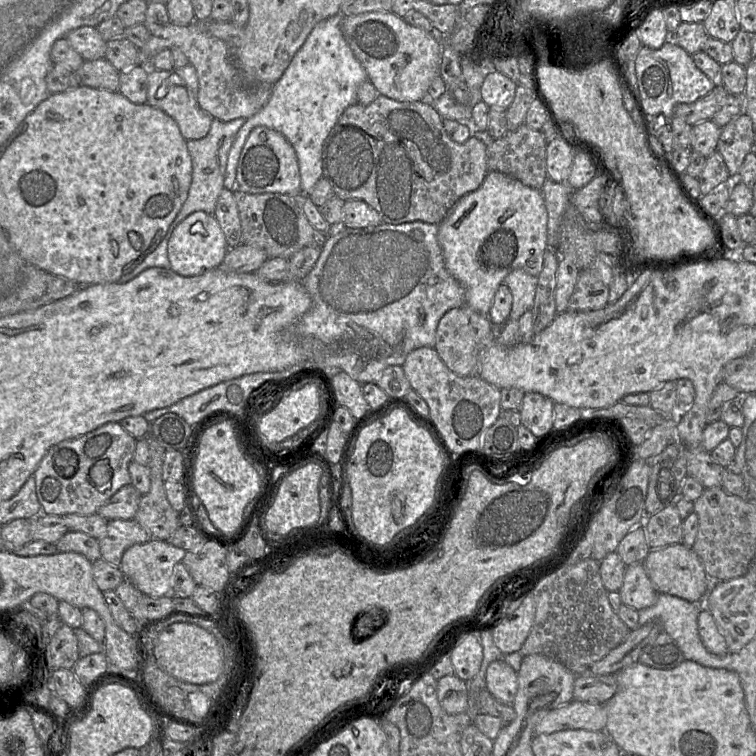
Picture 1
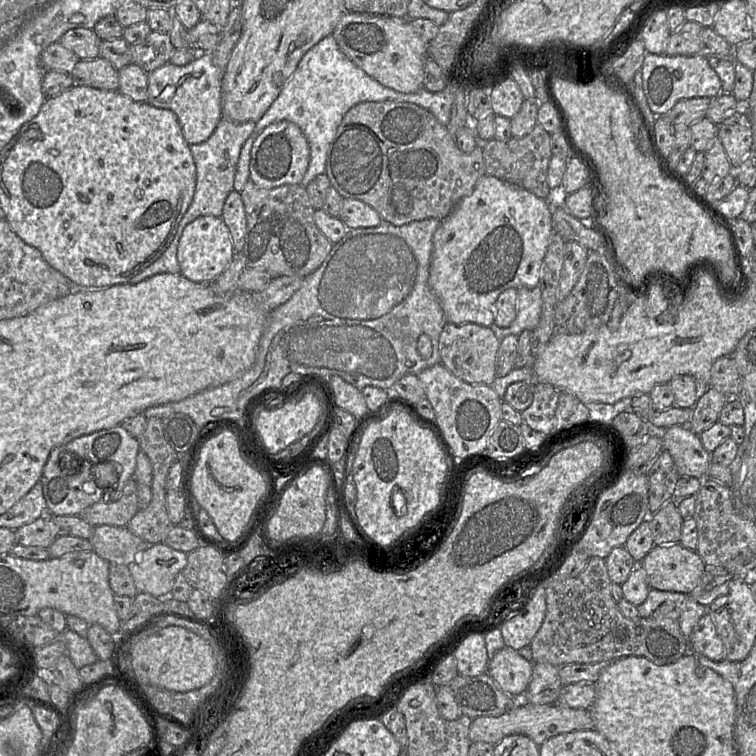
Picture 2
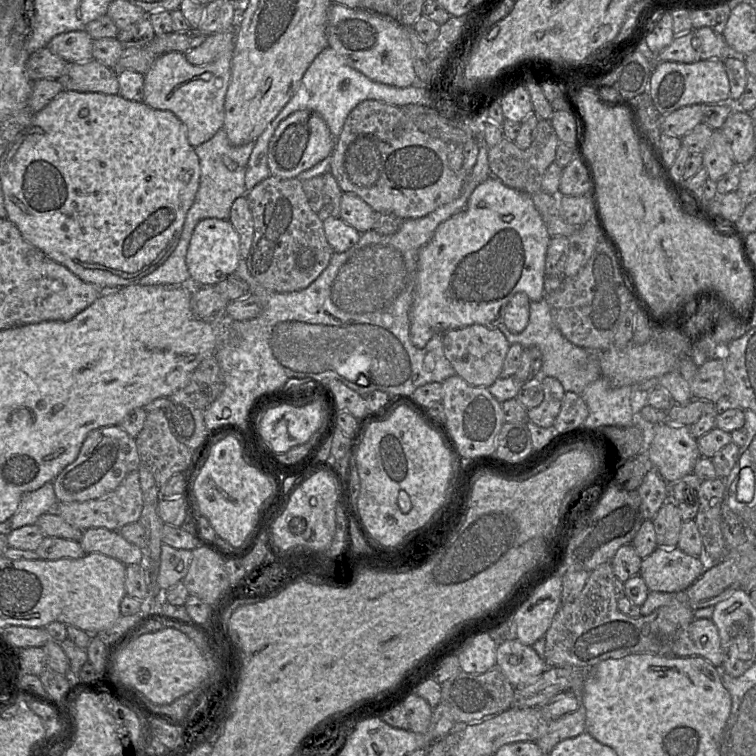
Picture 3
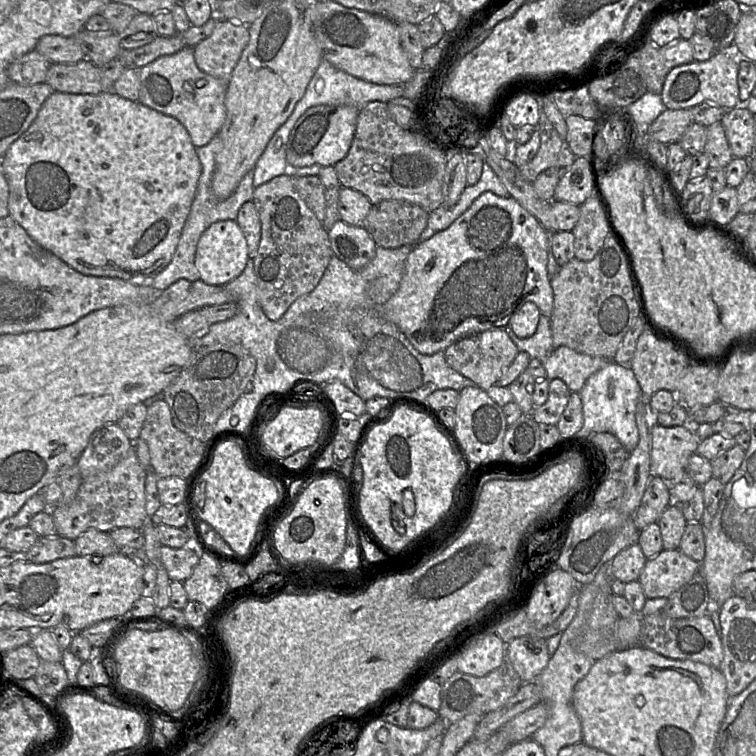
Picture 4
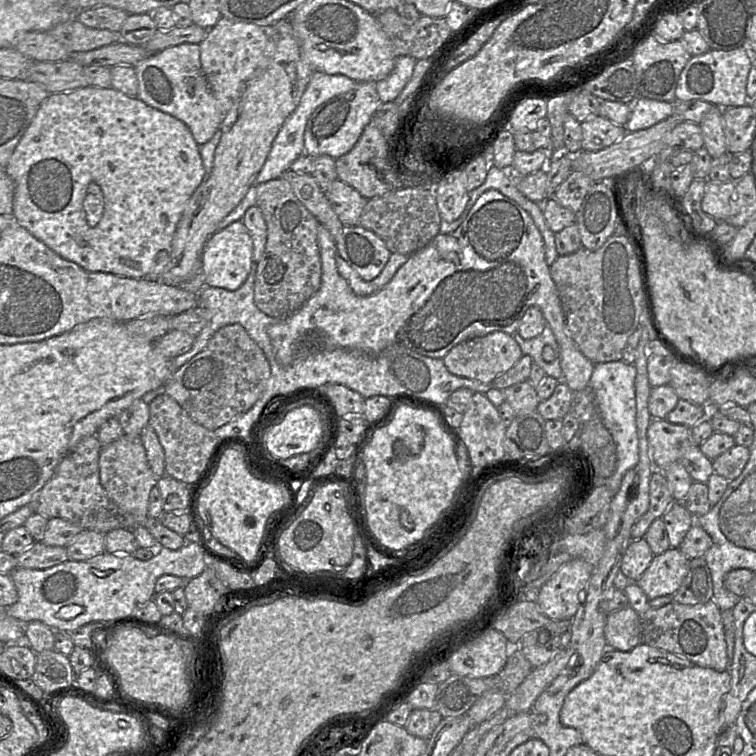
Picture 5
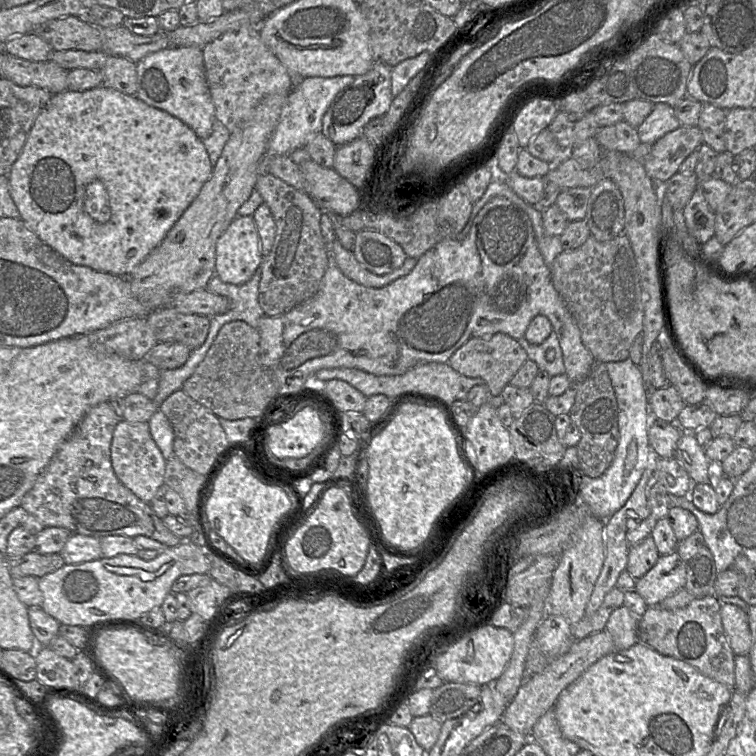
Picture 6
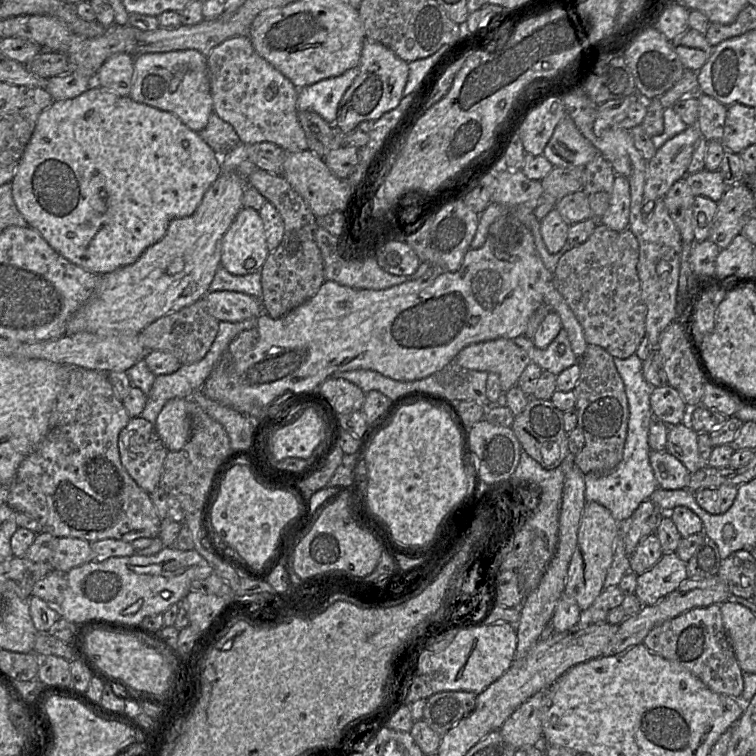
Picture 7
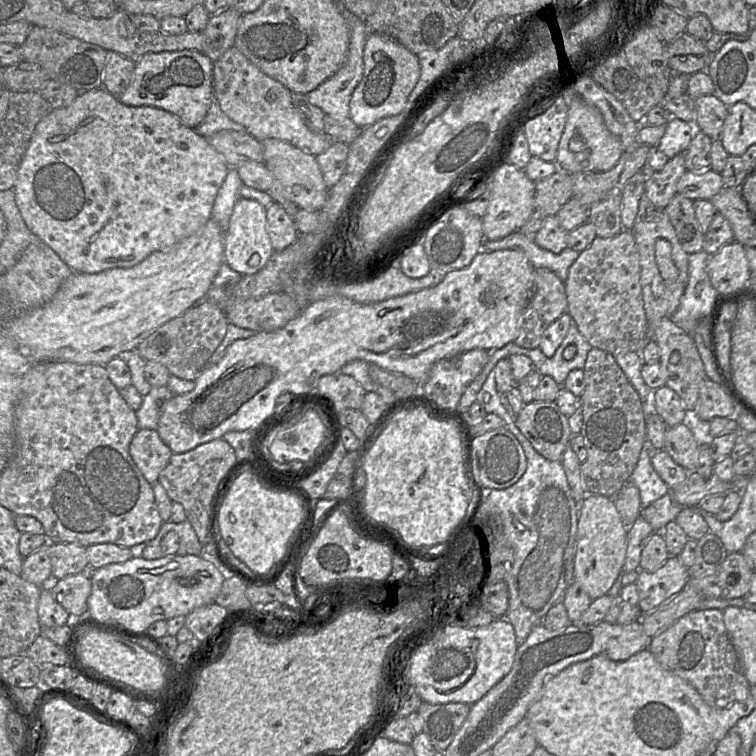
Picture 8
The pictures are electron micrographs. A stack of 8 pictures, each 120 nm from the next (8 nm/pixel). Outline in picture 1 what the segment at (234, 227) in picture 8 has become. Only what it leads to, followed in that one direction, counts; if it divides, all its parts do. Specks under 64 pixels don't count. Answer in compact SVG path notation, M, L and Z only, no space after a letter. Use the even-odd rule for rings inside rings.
M193 212L177 225L168 241L170 269L185 277L201 275L220 267L228 249L225 234L214 215Z

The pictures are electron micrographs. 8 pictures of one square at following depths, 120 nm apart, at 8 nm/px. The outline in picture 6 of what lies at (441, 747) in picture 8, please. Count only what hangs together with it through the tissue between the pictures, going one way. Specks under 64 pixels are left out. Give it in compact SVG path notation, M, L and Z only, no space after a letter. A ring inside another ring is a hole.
M444 682L433 690L429 714L441 723L457 718L477 704L481 689L471 683Z

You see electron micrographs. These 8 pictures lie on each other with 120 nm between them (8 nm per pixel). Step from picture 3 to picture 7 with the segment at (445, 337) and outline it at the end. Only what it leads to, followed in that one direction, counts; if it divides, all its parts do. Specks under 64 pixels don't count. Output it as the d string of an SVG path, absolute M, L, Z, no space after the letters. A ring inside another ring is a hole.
M498 338L464 347L455 356L453 364L466 370L496 373L499 376L502 392L506 392L516 385L519 376L530 362L529 355L512 339Z

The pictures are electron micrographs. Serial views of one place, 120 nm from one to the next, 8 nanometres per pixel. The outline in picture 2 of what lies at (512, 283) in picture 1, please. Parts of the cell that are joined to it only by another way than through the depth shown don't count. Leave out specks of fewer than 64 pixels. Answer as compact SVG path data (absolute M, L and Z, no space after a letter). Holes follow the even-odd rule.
M539 286L534 288L517 289L517 314L515 320L508 327L499 327L495 323L490 325L499 341L508 335L518 336L523 330L534 330L540 320L542 309L542 296Z

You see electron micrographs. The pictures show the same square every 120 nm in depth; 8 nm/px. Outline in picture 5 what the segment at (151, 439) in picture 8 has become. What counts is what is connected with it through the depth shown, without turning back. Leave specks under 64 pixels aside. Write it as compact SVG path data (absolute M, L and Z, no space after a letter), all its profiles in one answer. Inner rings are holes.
M123 434L119 439L103 446L99 457L99 478L108 498L123 512L132 514L136 526L144 526L148 515L149 495L157 486L157 477L151 470L140 436Z

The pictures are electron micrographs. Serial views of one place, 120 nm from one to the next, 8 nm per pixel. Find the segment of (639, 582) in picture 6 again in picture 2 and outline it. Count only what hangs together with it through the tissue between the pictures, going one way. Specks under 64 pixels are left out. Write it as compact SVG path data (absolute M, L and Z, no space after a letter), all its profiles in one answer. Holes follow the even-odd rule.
M679 543L654 545L641 561L650 588L660 591L679 592L689 595L700 583L705 564L696 550L689 550Z

